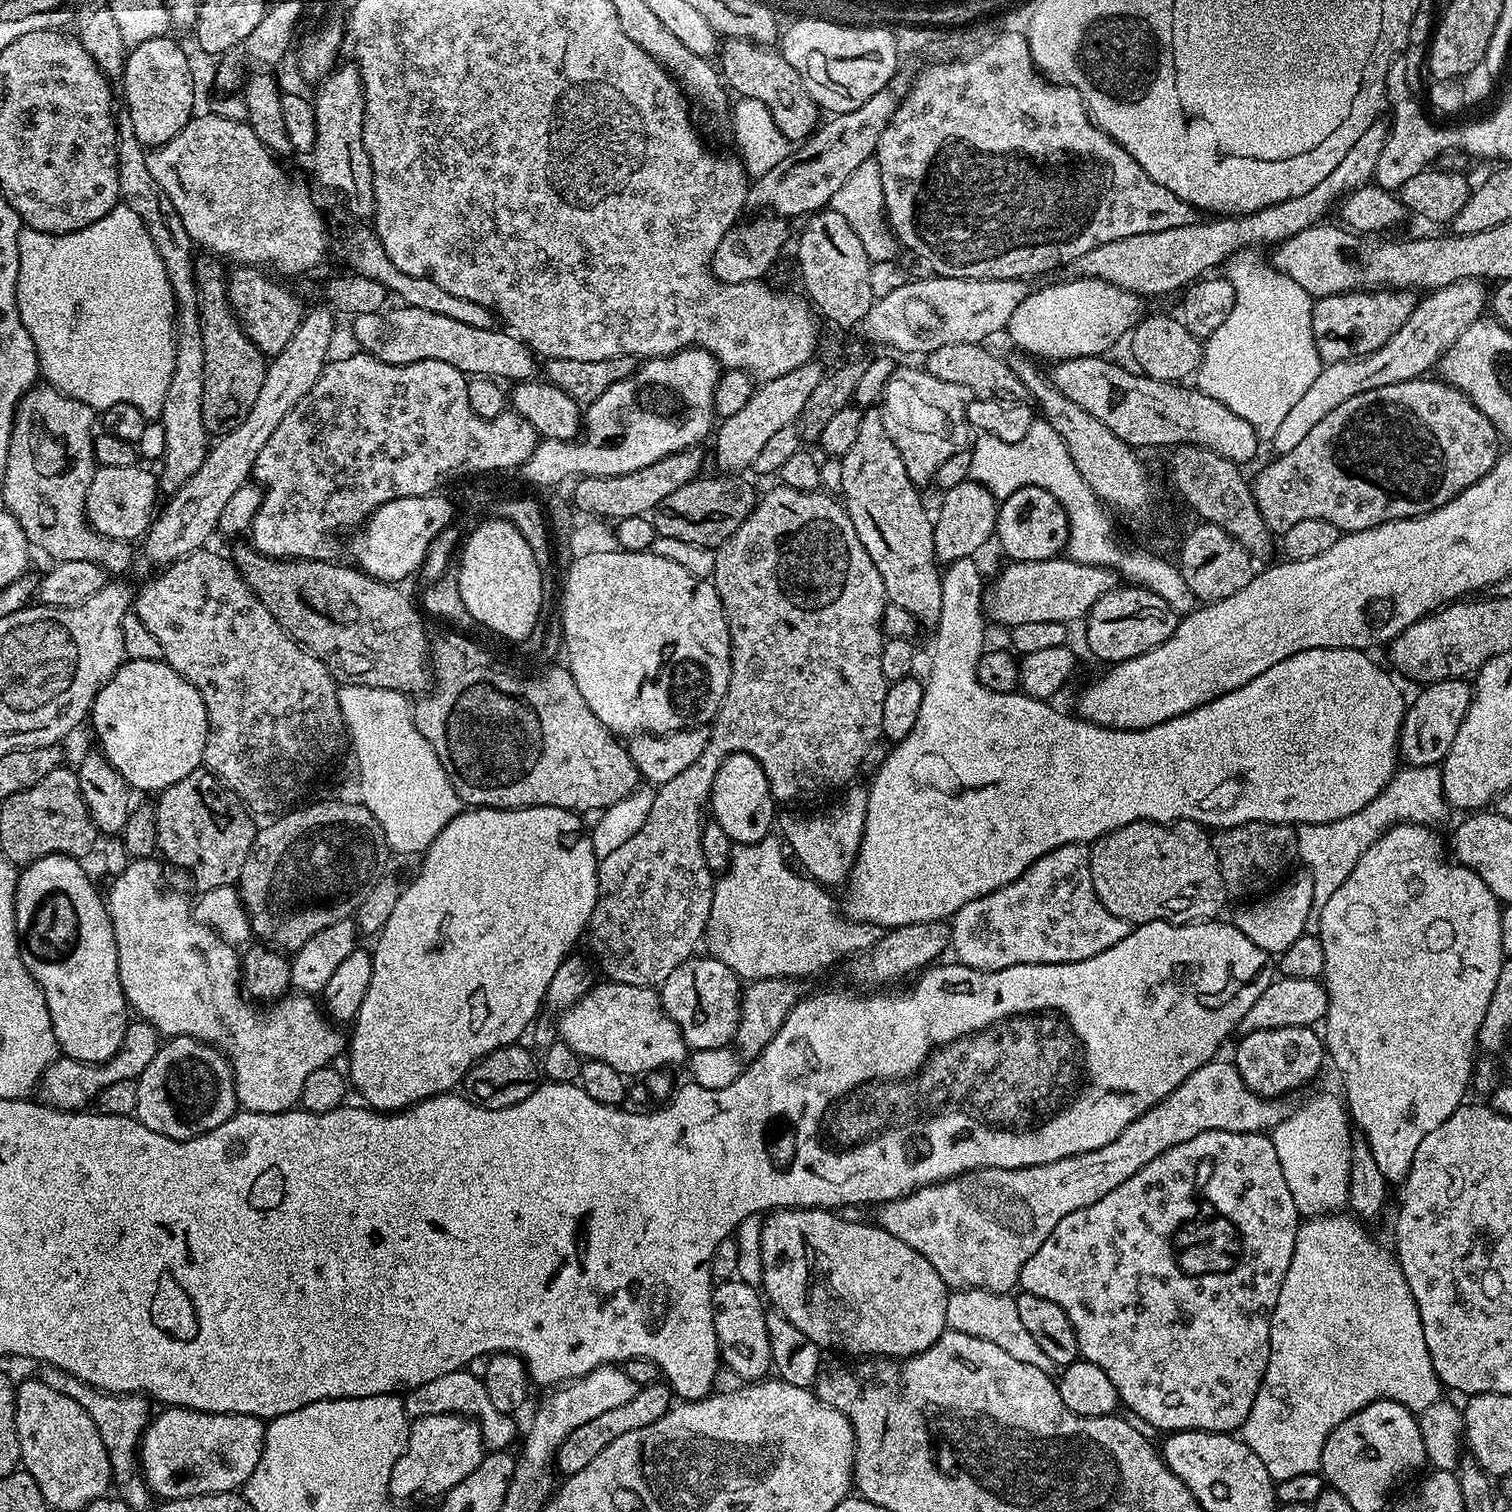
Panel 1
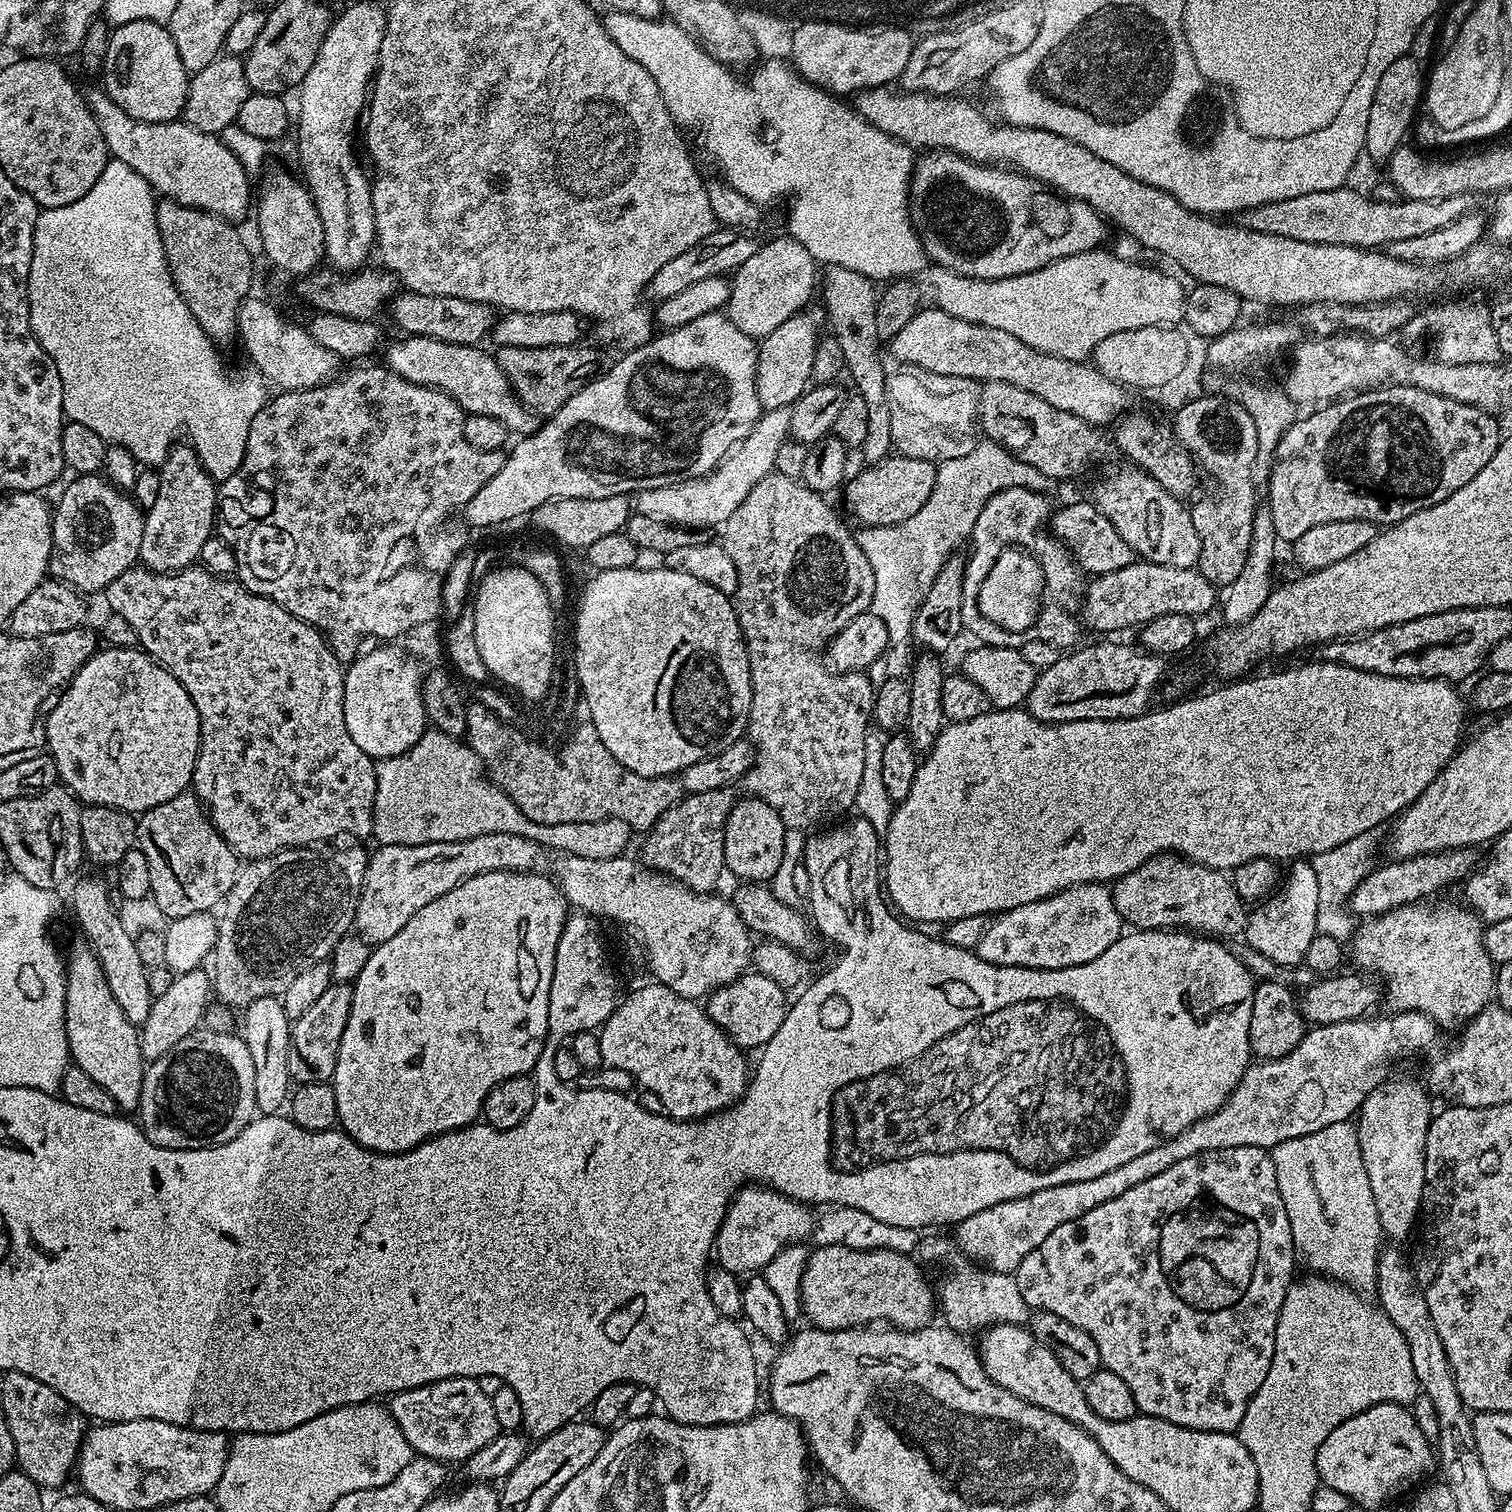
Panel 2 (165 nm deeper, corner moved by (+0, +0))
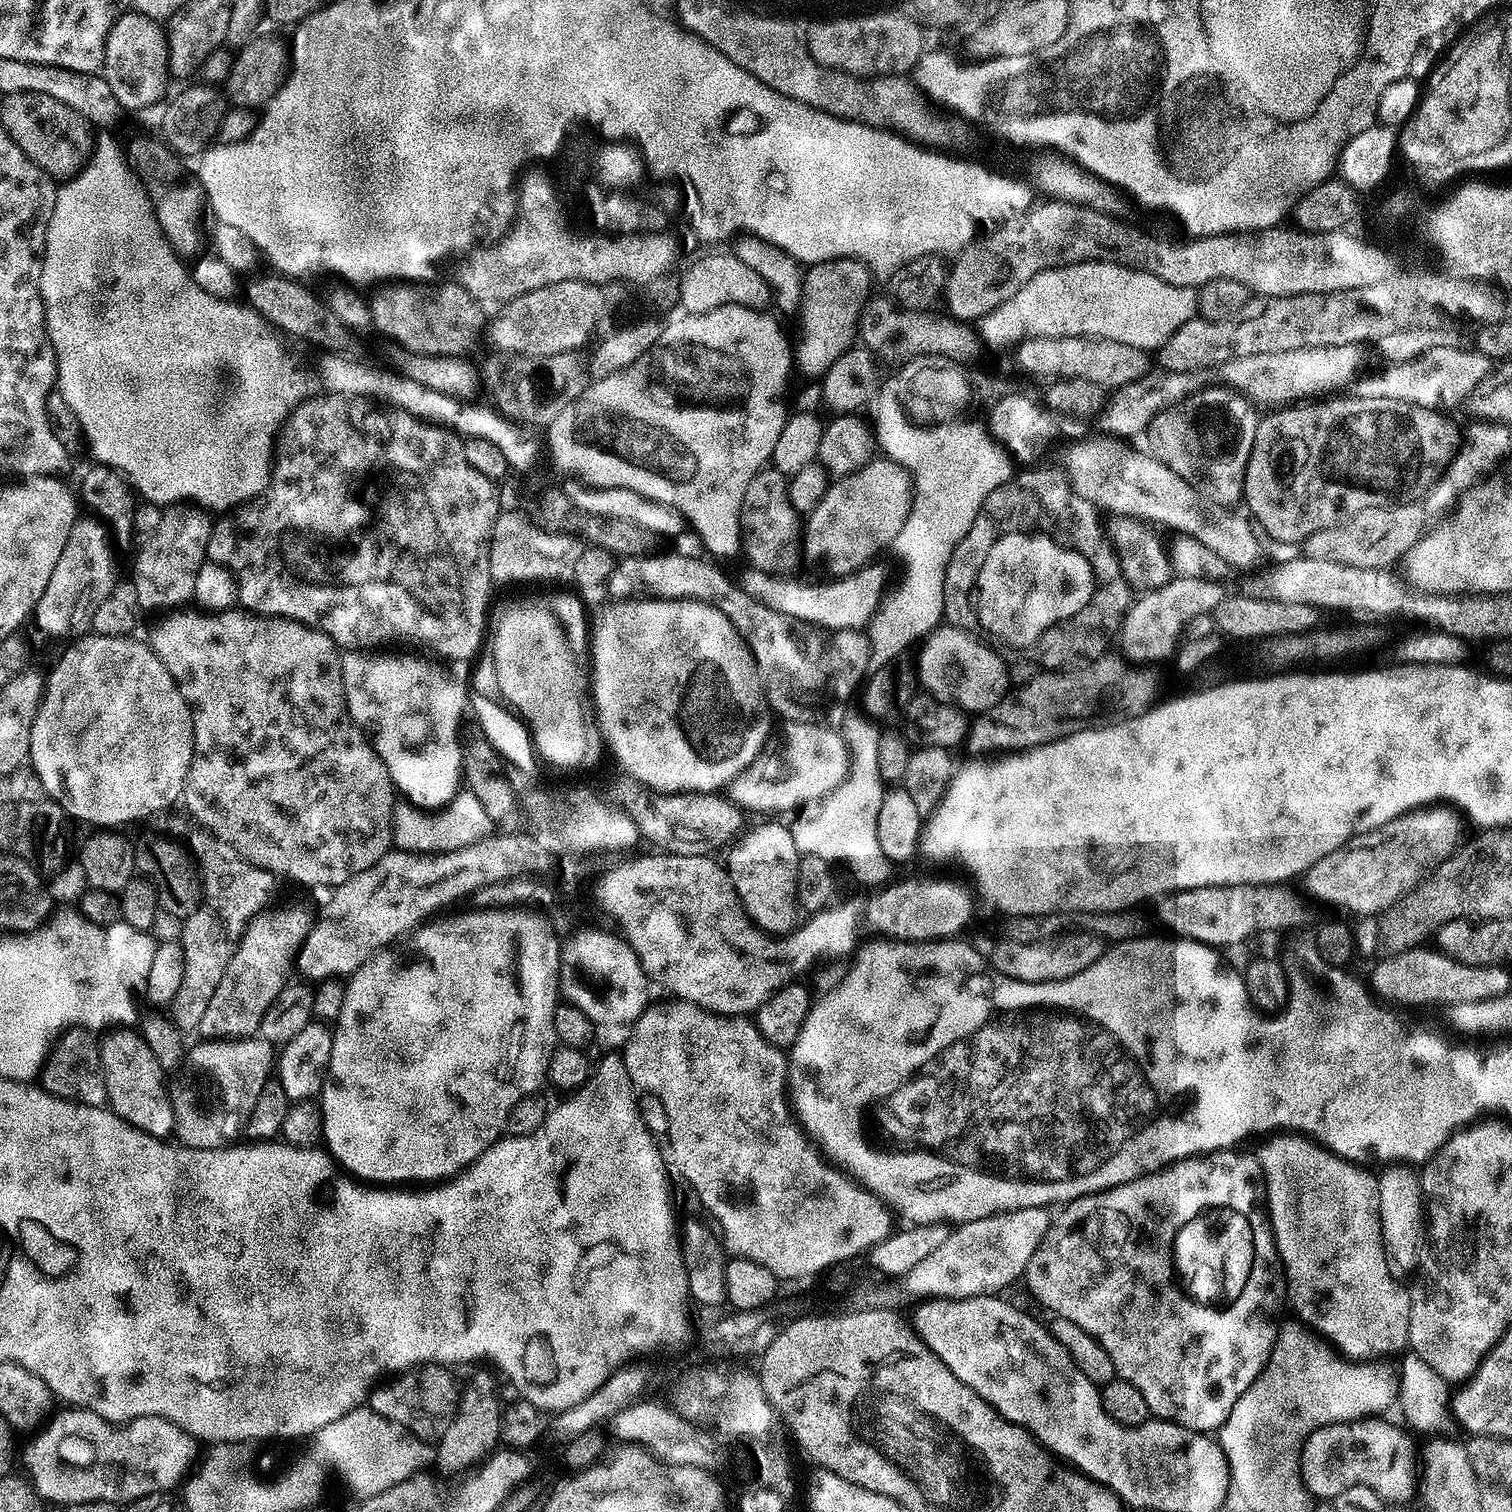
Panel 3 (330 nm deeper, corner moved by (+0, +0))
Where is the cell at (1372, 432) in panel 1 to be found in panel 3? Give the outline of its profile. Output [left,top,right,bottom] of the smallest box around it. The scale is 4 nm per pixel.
[1242,394,1462,546]

